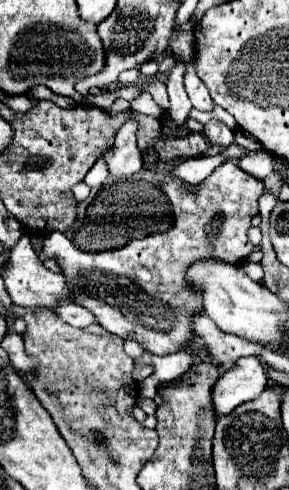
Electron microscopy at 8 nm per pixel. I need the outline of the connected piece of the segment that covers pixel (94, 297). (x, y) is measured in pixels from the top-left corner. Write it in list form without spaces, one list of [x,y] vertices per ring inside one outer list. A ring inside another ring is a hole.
[[[225,161],[199,185],[187,185],[183,179],[173,177],[169,169],[163,175],[161,189],[169,197],[173,216],[177,218],[177,223],[167,233],[149,235],[145,239],[131,241],[121,249],[101,251],[101,253],[79,251],[63,233],[49,233],[43,241],[43,253],[59,261],[61,273],[67,277],[67,281],[71,281],[71,287],[75,289],[75,293],[71,295],[73,303],[89,309],[95,321],[101,327],[105,327],[109,333],[119,335],[123,339],[135,339],[145,347],[145,351],[153,355],[167,355],[179,351],[193,333],[193,327],[189,325],[189,315],[203,309],[201,295],[195,293],[185,279],[185,267],[203,257],[219,257],[229,263],[241,263],[255,249],[247,239],[247,229],[251,227],[251,217],[255,215],[255,211],[259,213],[257,201],[263,195],[265,185],[257,177],[239,169],[235,163]],[[247,191],[257,191],[257,201],[255,199],[251,201]]]

